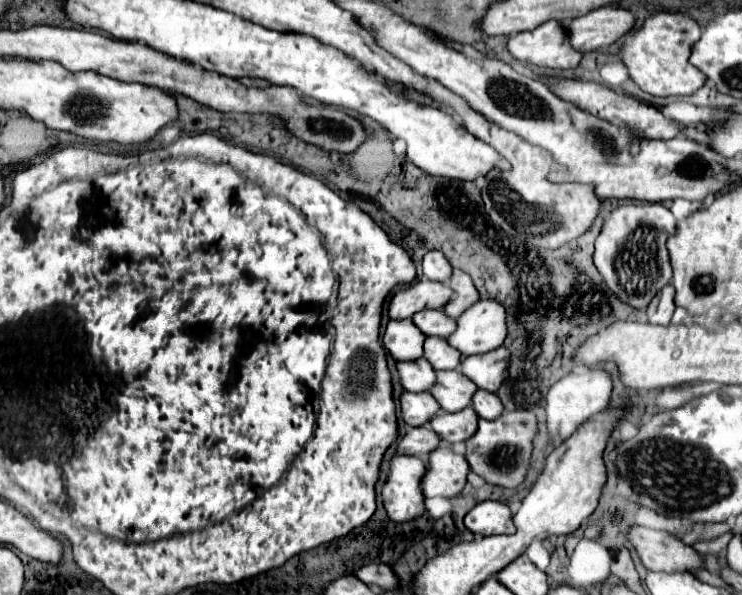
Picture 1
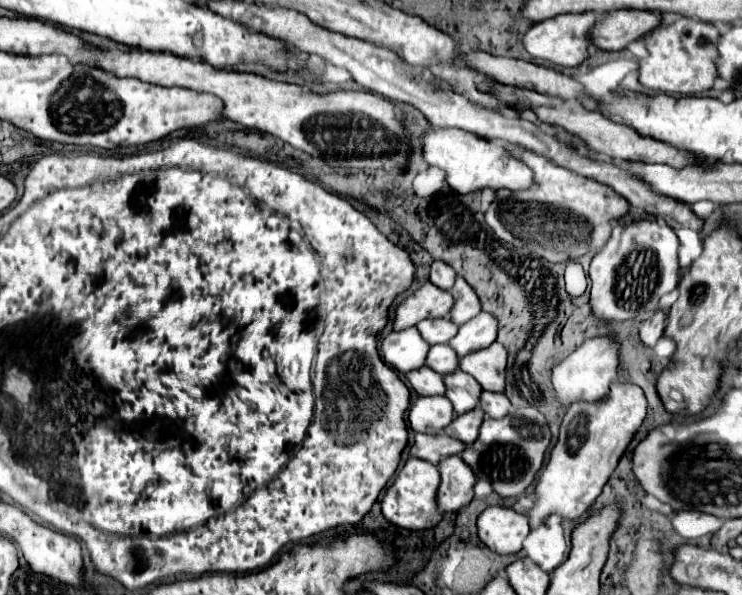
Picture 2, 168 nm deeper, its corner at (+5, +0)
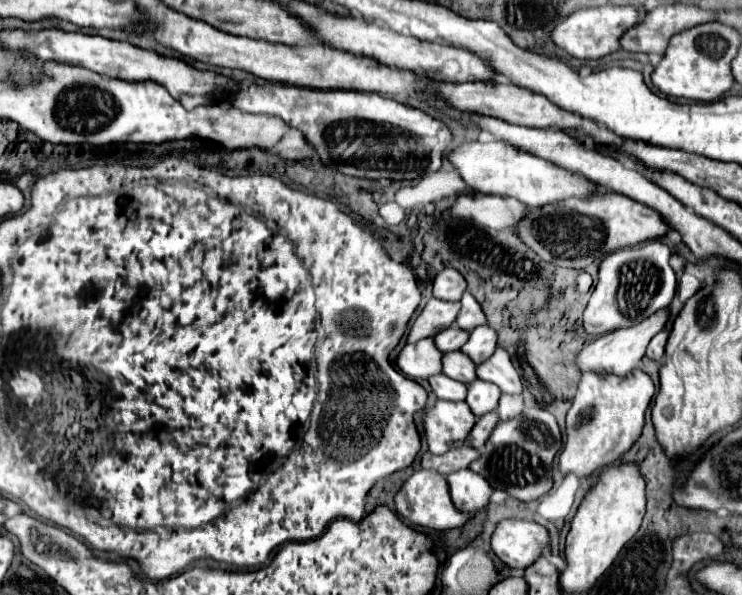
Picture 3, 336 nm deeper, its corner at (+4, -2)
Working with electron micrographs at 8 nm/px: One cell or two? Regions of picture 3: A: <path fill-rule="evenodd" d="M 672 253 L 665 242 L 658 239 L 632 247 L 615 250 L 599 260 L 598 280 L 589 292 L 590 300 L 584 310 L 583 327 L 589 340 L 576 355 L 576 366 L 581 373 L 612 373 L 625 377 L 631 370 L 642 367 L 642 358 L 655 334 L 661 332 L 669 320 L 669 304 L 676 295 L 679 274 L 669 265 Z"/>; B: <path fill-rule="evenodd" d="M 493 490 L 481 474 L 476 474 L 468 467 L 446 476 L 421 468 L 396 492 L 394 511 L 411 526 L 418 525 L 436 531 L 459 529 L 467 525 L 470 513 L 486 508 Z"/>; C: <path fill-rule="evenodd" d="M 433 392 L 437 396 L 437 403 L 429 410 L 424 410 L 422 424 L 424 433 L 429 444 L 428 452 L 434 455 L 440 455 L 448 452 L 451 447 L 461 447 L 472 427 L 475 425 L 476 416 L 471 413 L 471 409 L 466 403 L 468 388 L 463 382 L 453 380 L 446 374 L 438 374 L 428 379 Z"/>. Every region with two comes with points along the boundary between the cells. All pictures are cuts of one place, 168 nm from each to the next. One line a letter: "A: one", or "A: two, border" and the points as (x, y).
A: two, border (667, 307), (657, 309), (637, 323), (619, 327), (591, 338)
B: two, border (446, 476), (448, 492), (454, 506), (468, 514)
C: two, border (437, 399), (451, 400), (465, 401)

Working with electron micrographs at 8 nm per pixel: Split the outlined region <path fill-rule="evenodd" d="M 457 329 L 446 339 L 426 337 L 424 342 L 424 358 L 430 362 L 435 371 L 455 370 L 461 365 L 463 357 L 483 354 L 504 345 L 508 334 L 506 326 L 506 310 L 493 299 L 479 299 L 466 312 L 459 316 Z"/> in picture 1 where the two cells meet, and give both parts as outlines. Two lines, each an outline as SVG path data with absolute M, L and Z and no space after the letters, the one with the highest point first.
M479 299L459 316L457 329L447 343L462 356L483 354L504 345L508 334L506 310L493 299Z
M426 337L424 342L424 358L430 362L435 371L455 370L461 365L461 352L447 343L447 339Z

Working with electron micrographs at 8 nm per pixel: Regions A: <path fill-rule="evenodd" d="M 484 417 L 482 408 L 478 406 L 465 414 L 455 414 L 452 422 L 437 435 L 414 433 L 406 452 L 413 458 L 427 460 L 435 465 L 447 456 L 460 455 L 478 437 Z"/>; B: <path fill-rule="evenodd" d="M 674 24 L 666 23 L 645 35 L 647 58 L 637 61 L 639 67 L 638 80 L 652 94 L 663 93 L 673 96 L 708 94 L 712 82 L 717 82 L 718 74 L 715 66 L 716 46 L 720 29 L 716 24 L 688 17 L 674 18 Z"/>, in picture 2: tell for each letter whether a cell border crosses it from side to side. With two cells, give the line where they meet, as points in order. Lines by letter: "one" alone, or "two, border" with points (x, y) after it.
A: two, border (442, 432), (459, 439), (466, 445)
B: one

